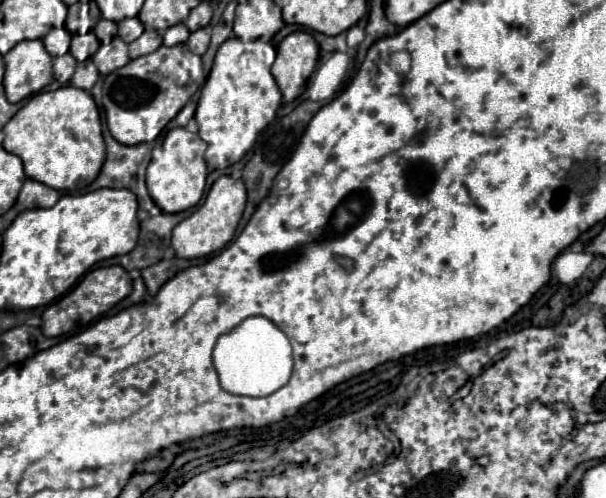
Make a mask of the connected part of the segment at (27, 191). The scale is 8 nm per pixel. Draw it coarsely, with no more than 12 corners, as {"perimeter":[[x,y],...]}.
{"perimeter":[[26,180],[18,204],[22,208],[52,208],[58,190]]}

